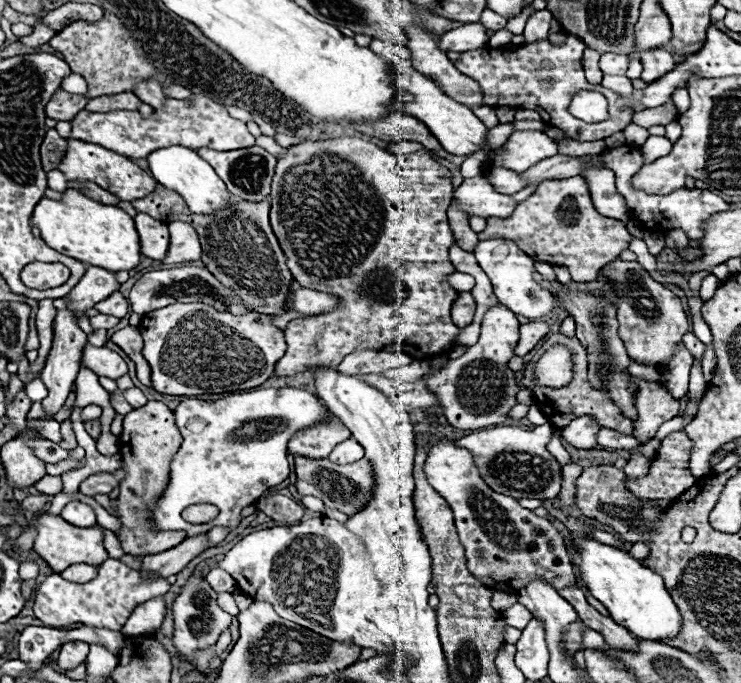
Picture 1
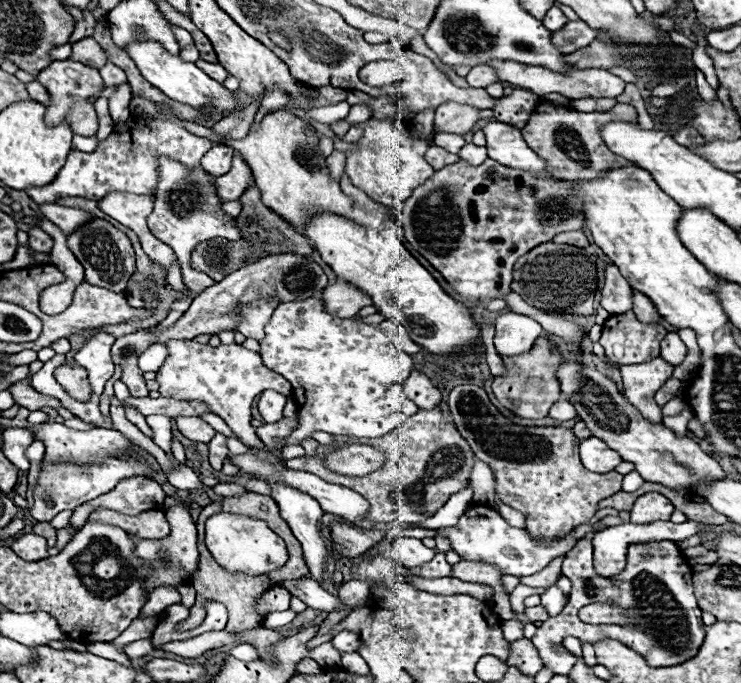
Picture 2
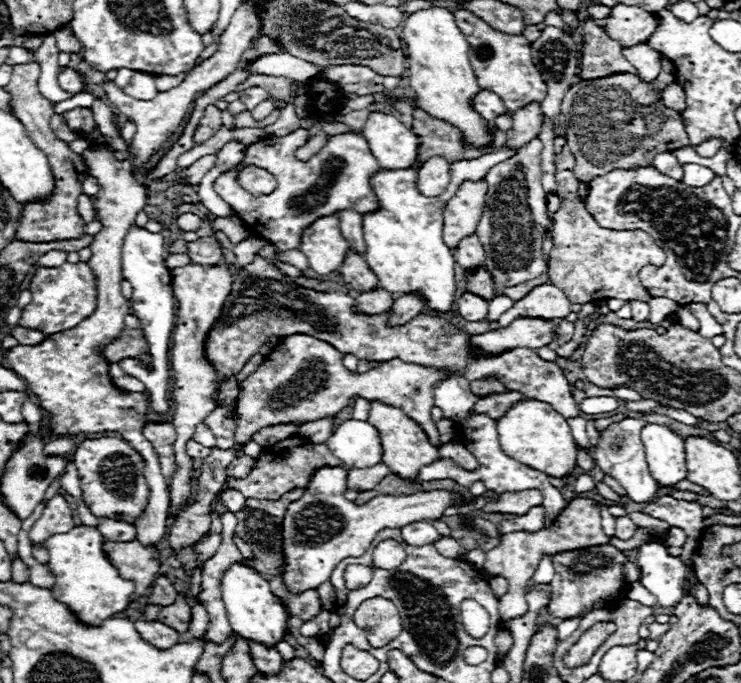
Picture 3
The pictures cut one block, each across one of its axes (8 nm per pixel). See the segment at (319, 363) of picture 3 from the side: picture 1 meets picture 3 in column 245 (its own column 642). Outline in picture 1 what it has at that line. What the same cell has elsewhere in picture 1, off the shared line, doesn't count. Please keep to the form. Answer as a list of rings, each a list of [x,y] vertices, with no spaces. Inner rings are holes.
[[[632,378],[632,382],[638,384],[638,394],[636,394],[638,420],[634,422],[634,436],[638,438],[640,444],[644,444],[654,438],[662,422],[678,416],[680,404],[660,384],[646,382],[640,378]]]

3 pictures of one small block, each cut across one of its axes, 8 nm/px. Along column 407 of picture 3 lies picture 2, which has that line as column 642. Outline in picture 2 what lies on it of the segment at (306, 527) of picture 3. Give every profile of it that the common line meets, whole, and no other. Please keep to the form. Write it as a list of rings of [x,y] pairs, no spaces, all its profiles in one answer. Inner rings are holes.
[[[646,492],[630,510],[630,522],[634,524],[652,524],[654,520],[670,520],[674,506],[670,500],[658,492]]]

